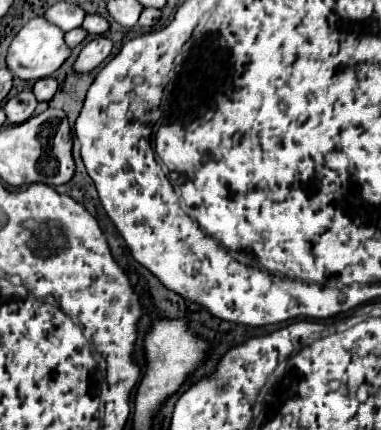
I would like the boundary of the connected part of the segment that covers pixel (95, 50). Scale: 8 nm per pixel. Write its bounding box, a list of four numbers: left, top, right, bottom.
[74,36,112,72]

